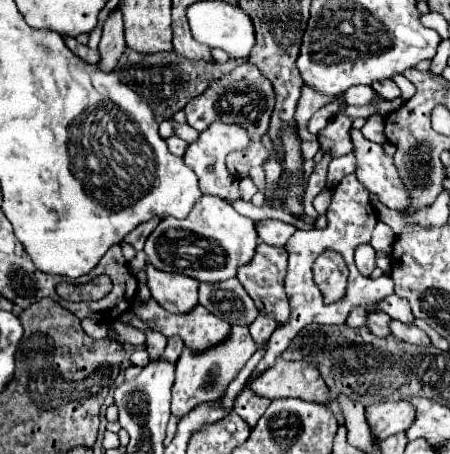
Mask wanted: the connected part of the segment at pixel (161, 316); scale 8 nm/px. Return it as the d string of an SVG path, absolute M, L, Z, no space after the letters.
M149 298L147 302L135 302L133 314L137 314L137 318L141 318L151 330L157 330L165 336L181 336L185 346L191 348L193 352L201 352L213 344L219 344L221 340L225 340L229 336L229 324L225 320L217 318L215 314L207 312L207 308L203 308L201 304L197 304L187 314L173 314L173 312L167 312L163 306L159 306L153 298Z

